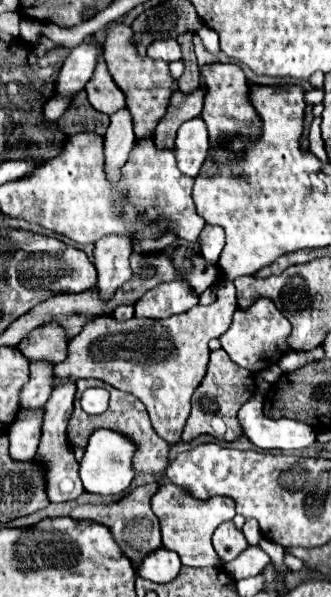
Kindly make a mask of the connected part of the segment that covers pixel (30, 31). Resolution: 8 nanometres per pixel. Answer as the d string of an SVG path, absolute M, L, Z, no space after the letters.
M21 20L21 38L23 40L39 40L39 28L42 28L42 22L25 22Z

